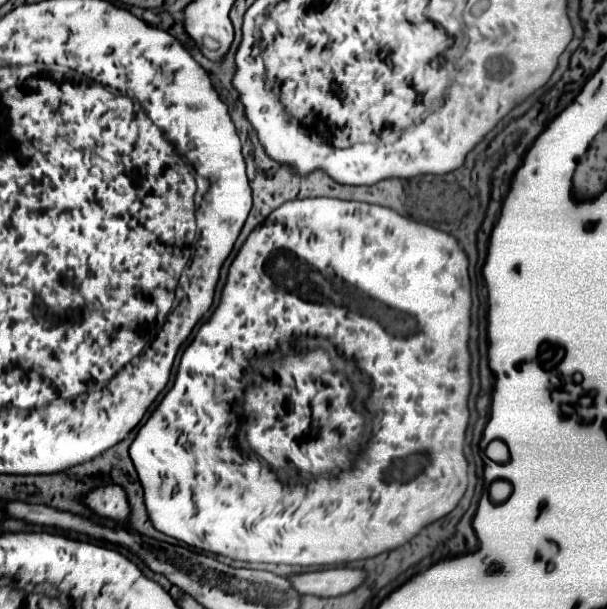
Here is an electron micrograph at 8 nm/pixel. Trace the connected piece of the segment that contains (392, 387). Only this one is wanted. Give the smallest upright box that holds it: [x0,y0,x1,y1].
[129,197,471,566]

